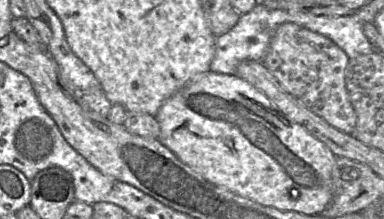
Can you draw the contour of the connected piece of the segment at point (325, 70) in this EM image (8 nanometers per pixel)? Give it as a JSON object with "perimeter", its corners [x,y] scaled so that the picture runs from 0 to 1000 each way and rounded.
{"perimeter":[[[755,100],[740,105],[721,128],[682,279],[682,292],[732,393],[810,511],[870,584],[917,616],[930,562],[930,525],[901,402],[901,311],[906,288],[909,260],[904,247],[862,178]]]}

